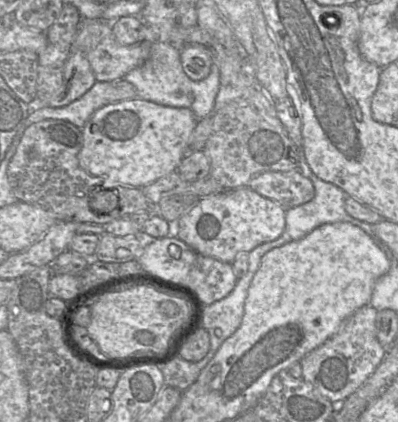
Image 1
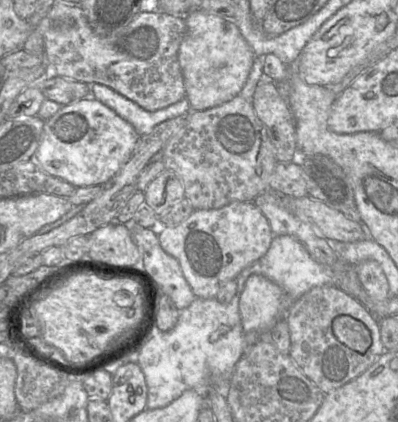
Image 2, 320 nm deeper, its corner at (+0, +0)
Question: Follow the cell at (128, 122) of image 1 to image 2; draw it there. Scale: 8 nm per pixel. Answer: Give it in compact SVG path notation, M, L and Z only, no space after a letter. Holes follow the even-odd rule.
M89 96L62 106L55 115L45 120L43 137L35 153L35 161L47 174L64 180L75 188L102 186L128 161L140 137L130 123L102 102Z

